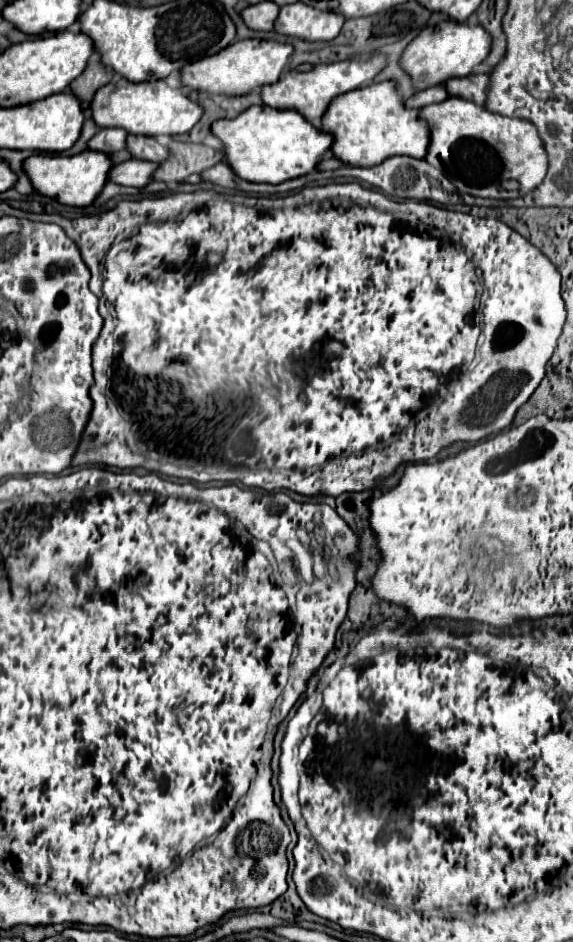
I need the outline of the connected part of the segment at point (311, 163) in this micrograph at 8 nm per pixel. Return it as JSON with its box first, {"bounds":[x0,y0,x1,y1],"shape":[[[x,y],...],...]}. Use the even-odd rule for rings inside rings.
{"bounds":[212,105,334,183],"shape":[[[254,105],[234,119],[216,121],[212,133],[224,143],[230,167],[242,179],[254,183],[284,183],[312,173],[334,143],[330,133],[312,127],[298,111],[280,111],[266,105]]]}

